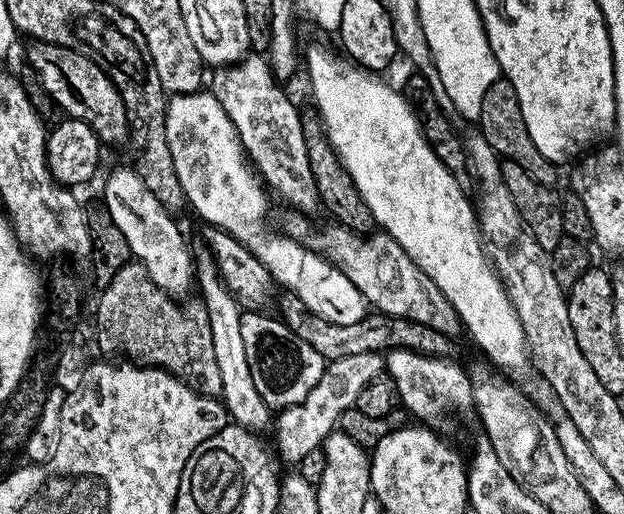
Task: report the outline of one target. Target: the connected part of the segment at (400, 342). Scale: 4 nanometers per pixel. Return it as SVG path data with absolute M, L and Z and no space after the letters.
M288 298L284 304L284 313L282 319L288 325L288 329L294 334L298 334L306 342L310 342L310 346L314 346L314 350L318 350L324 355L325 361L334 361L341 359L346 355L354 355L359 352L369 350L391 350L394 348L408 348L412 352L418 354L426 354L427 356L443 356L451 357L453 341L444 333L434 330L425 324L419 324L413 320L404 320L400 316L386 316L383 314L373 315L373 320L365 318L359 320L354 326L336 327L335 324L327 324L324 320L318 319L305 308L301 300Z

